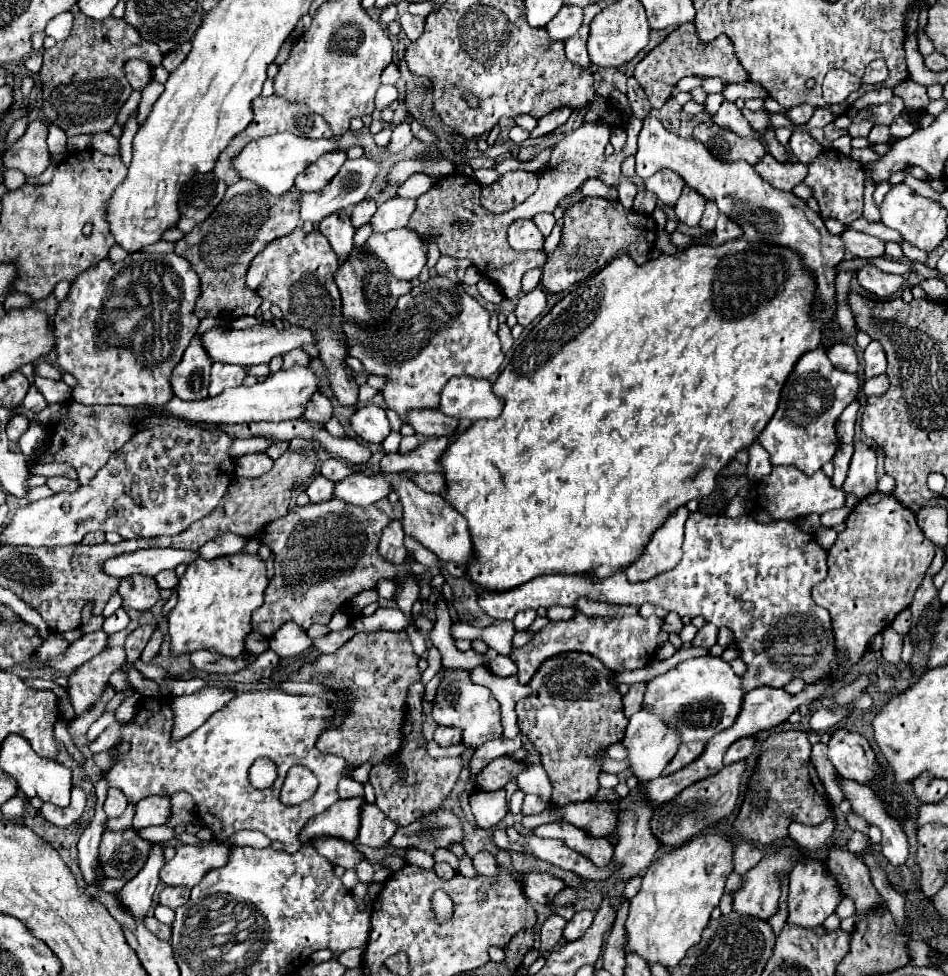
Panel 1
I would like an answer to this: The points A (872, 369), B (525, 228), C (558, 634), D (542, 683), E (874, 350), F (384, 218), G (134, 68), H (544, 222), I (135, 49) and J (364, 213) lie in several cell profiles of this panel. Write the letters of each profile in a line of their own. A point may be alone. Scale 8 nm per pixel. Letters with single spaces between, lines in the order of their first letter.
A E
B
C
D
F
G
H
I
J

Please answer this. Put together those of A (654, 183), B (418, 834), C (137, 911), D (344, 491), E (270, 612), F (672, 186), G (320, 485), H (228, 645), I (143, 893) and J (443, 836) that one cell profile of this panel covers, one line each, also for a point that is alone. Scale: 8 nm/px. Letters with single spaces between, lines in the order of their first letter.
A F
B J
C I
D
E
G
H

